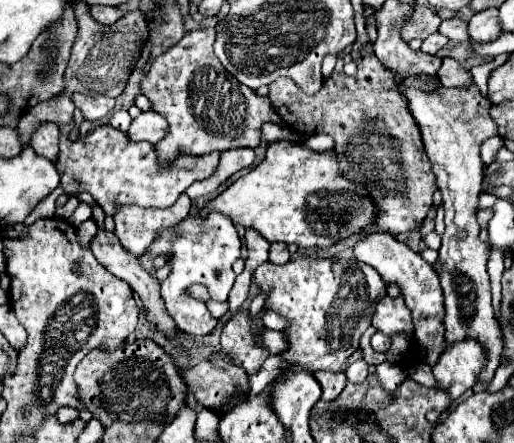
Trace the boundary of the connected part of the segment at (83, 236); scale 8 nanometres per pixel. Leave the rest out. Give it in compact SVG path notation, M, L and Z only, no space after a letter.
M88 219L88 221L84 221L82 225L78 225L76 229L78 229L78 235L80 235L80 243L82 243L82 245L88 245L88 241L90 241L90 239L94 237L94 233L98 231L98 225L96 225L94 219Z

